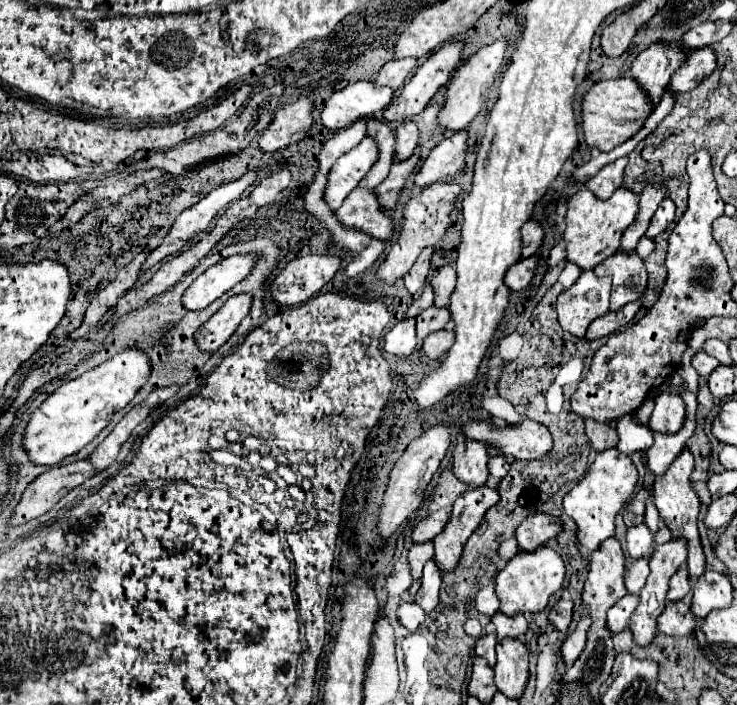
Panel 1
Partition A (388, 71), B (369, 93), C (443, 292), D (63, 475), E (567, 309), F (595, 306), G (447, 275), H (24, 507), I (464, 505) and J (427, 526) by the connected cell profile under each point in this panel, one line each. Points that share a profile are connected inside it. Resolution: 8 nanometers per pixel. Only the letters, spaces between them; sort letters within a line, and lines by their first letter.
A
B
C G
D H
E F
I
J

